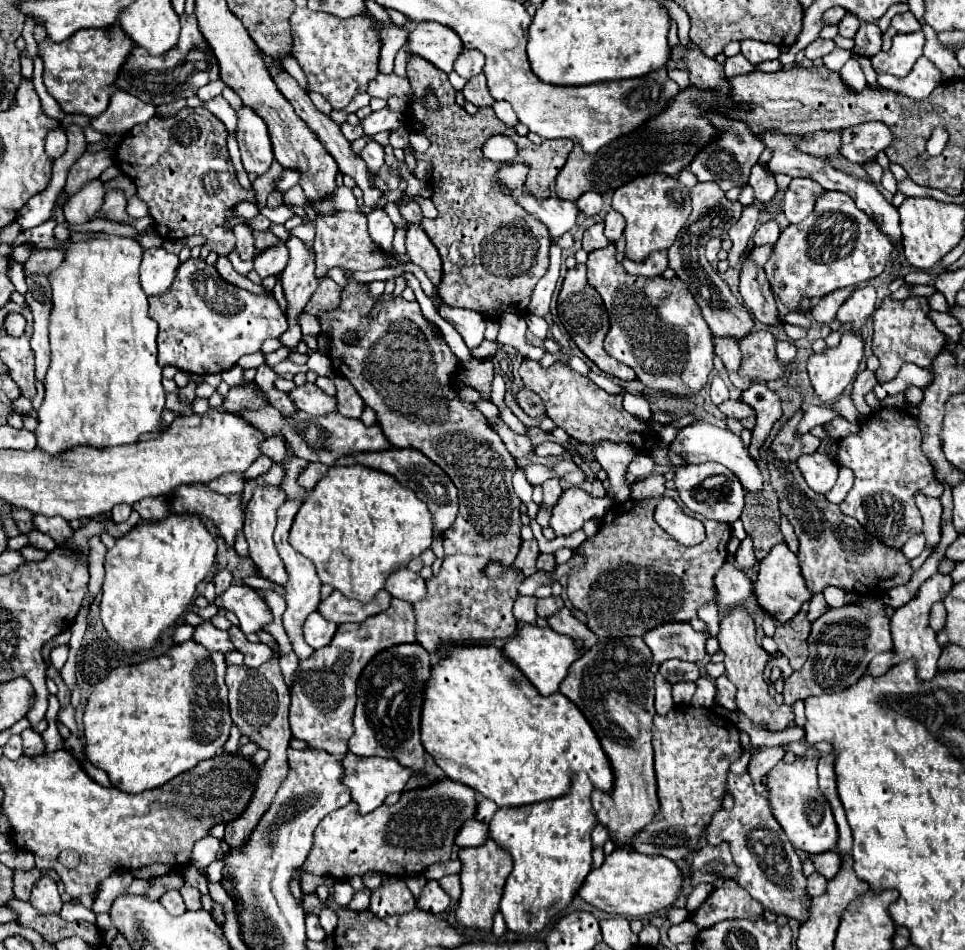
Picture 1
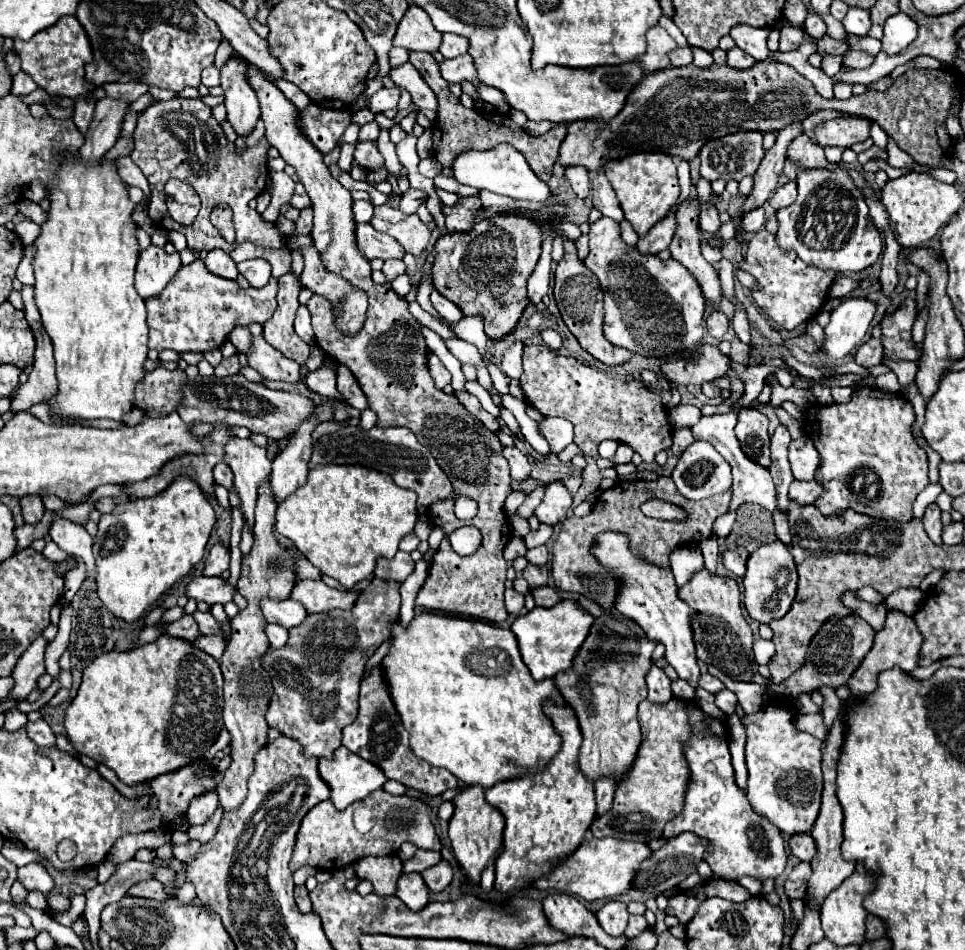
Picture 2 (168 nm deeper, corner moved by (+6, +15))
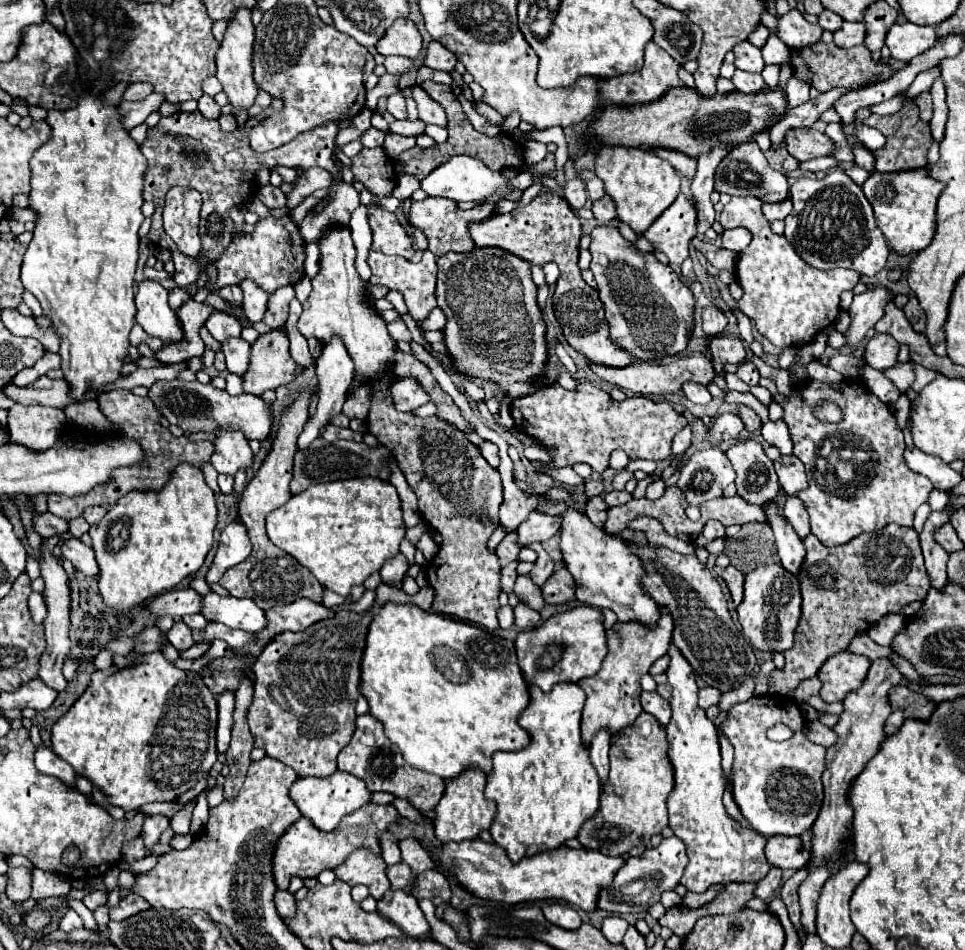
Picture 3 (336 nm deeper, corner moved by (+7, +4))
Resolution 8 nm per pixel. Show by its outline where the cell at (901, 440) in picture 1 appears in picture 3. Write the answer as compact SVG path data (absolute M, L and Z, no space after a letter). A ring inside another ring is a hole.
M844 379L836 387L828 387L818 381L810 381L802 387L796 387L788 399L780 393L776 401L784 407L784 421L790 429L794 441L794 455L804 463L808 473L808 487L798 493L804 501L812 533L826 543L828 547L844 545L862 531L878 531L884 529L888 523L898 523L904 527L912 527L916 509L928 499L930 491L934 489L930 479L918 475L906 467L904 461L904 437L896 423L894 413L886 403L882 403L874 393L870 393L860 379ZM820 401L832 401L842 411L842 421L838 423L824 423L814 415L814 409Z

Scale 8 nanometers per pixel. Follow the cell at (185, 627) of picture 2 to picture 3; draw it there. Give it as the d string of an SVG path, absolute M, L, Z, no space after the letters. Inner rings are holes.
M148 627L142 633L136 635L136 653L150 653L150 651L158 651L166 645L166 637L158 627Z

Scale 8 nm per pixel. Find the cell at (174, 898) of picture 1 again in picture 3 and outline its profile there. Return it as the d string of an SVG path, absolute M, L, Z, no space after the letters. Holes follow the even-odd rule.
M130 893L130 895L122 897L120 903L114 909L110 909L110 919L122 921L122 919L126 919L130 915L136 915L140 911L146 911L146 909L150 909L150 905L146 905L146 901L140 895Z

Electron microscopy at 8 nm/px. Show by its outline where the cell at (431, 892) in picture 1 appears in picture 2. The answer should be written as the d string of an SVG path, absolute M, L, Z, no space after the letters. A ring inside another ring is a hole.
M401 874L395 896L413 912L419 912L429 902L429 892L419 874Z

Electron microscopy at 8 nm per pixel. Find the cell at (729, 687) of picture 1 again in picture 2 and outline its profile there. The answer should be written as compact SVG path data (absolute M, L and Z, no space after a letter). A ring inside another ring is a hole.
M701 674L699 686L701 686L701 688L705 688L707 692L711 692L711 694L717 694L717 692L721 692L721 690L725 688L725 684L723 684L719 678L711 676L711 674Z

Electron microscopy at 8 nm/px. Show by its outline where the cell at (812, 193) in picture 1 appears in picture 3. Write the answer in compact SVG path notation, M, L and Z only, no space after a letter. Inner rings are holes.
M784 199L782 203L764 203L762 211L764 211L764 215L766 215L768 221L784 219L784 217L788 217L788 213L792 211L792 201L790 201L790 199Z

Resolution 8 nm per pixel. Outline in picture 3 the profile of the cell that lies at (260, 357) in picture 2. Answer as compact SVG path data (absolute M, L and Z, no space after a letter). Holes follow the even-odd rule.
M238 337L222 343L222 351L226 355L228 371L242 375L242 371L246 371L246 363L250 363L250 345Z

